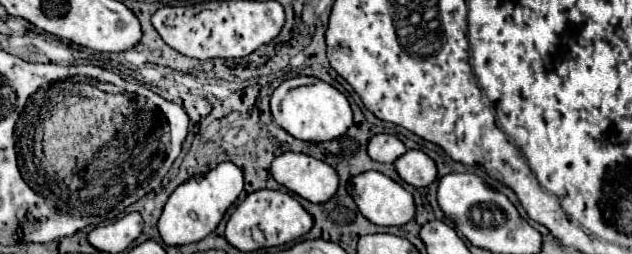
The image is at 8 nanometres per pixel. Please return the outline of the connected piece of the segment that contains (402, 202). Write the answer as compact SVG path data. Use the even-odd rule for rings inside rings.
M379 171L353 177L351 197L359 211L375 225L401 227L415 217L413 195Z

